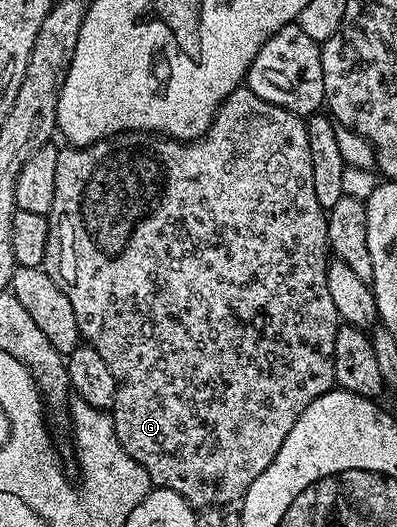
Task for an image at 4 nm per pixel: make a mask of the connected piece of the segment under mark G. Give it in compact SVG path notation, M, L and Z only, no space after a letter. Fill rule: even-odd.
M247 87L236 89L226 100L216 109L216 114L212 116L210 127L198 139L193 141L175 141L173 137L166 137L158 133L118 133L115 137L105 137L102 141L95 141L93 145L82 145L79 147L64 147L60 149L58 155L58 168L54 175L54 203L52 210L46 214L48 219L48 238L46 239L46 255L42 266L44 272L58 283L58 287L70 299L70 307L74 307L74 319L78 319L78 331L81 338L87 344L102 355L106 362L106 367L110 367L110 375L114 375L116 380L116 394L114 403L110 410L110 416L114 423L114 431L118 435L118 443L146 471L146 475L151 479L153 486L178 491L182 499L186 499L192 504L193 509L203 511L213 507L228 507L231 501L239 502L243 498L244 492L270 467L274 455L286 443L286 435L298 423L302 411L314 403L323 393L332 392L336 385L334 375L334 339L338 335L342 324L338 315L338 307L334 307L334 299L330 299L330 290L326 287L326 271L330 260L330 250L328 248L328 219L326 210L318 203L318 198L314 196L314 167L310 167L310 139L306 135L305 118L297 113L286 111L274 103L266 103L254 91Z

